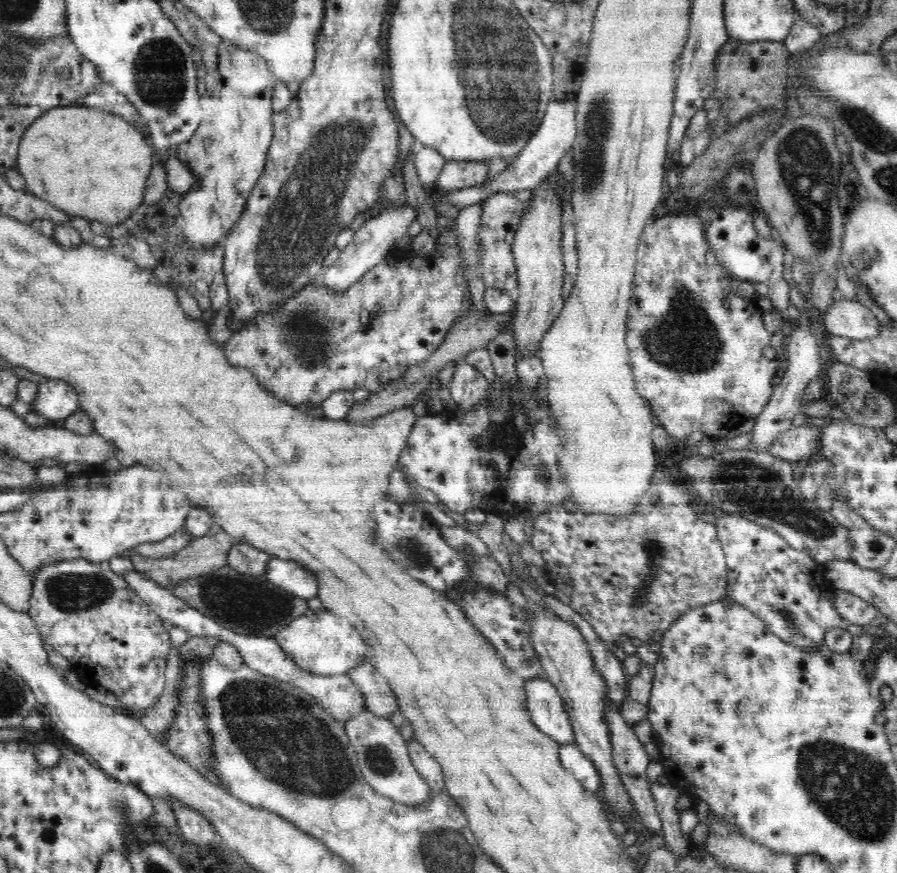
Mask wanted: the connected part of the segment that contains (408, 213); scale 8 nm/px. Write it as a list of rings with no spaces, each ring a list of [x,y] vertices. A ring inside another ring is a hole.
[[[409,201],[402,206],[391,206],[366,221],[355,232],[352,242],[344,250],[341,250],[342,252],[338,259],[328,266],[328,270],[324,274],[323,283],[320,286],[325,286],[334,292],[345,291],[350,288],[352,284],[361,279],[363,274],[366,274],[370,268],[380,264],[385,259],[385,256],[395,249],[398,238],[408,235],[406,228],[415,220],[416,215],[417,212],[412,205],[412,201]]]

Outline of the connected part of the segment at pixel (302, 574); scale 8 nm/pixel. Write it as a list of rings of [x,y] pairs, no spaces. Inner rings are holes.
[[[270,559],[265,576],[269,582],[309,601],[318,597],[318,578],[314,578],[304,566],[292,564],[290,560]]]

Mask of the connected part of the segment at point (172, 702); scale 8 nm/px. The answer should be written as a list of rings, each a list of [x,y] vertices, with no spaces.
[[[170,645],[170,652],[166,661],[164,673],[164,690],[162,696],[156,704],[149,705],[141,717],[141,724],[148,730],[149,734],[154,735],[162,744],[168,728],[172,726],[172,720],[178,708],[175,687],[179,684],[180,673],[180,654],[179,647]]]

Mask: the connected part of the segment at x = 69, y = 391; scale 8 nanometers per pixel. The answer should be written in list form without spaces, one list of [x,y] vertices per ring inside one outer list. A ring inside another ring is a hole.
[[[43,378],[31,409],[54,422],[62,421],[79,409],[79,400],[74,387],[64,380]]]

